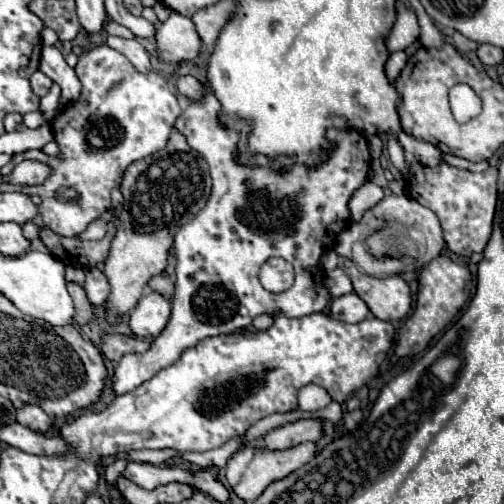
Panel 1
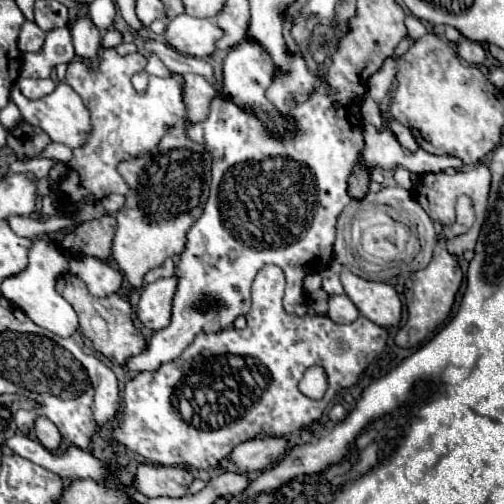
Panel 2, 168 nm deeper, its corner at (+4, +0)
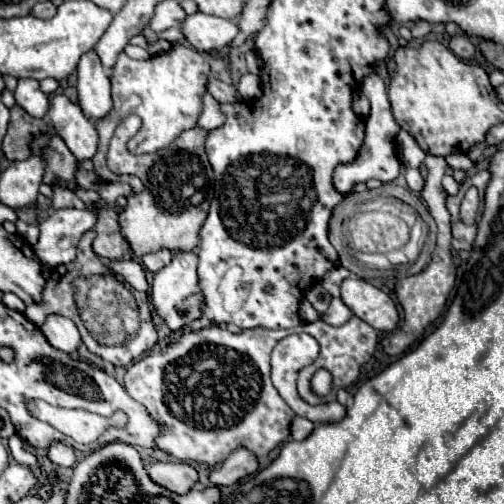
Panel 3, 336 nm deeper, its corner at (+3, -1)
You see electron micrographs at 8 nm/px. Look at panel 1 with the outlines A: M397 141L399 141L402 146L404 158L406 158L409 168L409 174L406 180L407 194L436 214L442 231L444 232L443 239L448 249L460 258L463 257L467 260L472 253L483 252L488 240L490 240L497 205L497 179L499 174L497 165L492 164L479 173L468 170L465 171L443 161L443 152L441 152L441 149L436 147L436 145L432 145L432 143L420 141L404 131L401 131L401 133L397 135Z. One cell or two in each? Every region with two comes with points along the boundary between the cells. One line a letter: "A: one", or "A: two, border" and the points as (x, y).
A: one

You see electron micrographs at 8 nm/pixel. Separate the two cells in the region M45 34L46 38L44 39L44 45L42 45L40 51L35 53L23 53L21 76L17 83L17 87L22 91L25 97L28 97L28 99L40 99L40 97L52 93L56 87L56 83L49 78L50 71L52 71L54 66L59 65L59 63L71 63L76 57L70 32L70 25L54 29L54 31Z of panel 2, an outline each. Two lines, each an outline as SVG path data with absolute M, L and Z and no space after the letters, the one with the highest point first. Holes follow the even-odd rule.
M70 25L45 34L44 45L40 51L23 53L20 77L47 79L54 66L59 65L59 63L69 64L75 59Z
M20 77L17 87L28 99L40 99L54 91L56 83L52 79L34 79Z

